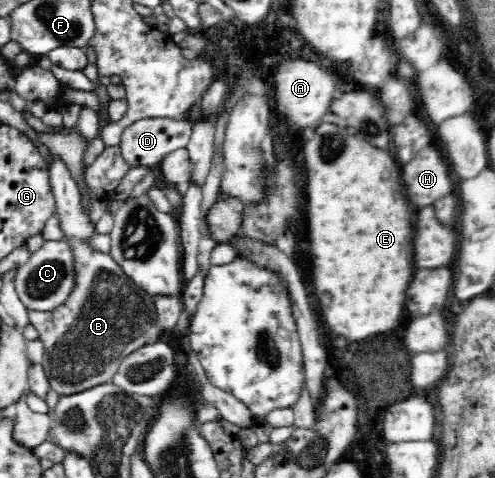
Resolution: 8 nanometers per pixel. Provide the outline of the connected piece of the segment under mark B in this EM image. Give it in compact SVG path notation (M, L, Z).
M55 157L50 171L50 186L52 187L57 221L62 232L62 240L67 242L73 253L73 267L75 270L75 285L69 293L65 304L59 305L49 312L28 311L29 322L32 323L43 342L42 364L47 374L50 388L60 395L73 395L89 387L107 383L114 378L121 357L129 355L134 349L139 349L145 343L155 343L160 337L162 329L157 323L155 297L149 295L137 284L129 279L112 256L93 244L93 237L97 235L97 223L90 217L88 203L83 191L72 179L66 166Z

